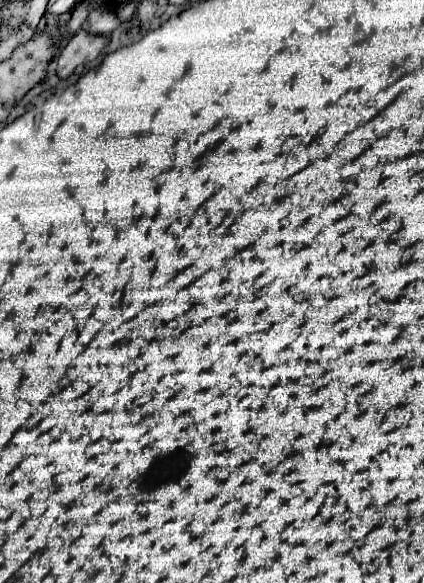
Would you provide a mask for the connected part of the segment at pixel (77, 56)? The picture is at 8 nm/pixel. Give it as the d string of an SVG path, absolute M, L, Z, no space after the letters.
M79 30L57 58L57 76L65 80L67 76L73 74L75 66L95 60L101 54L103 46L105 46L105 38Z

